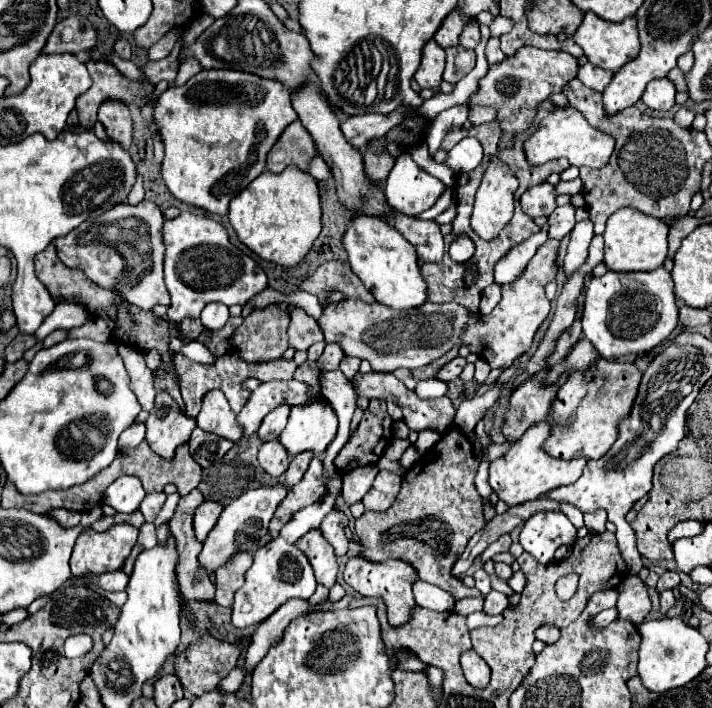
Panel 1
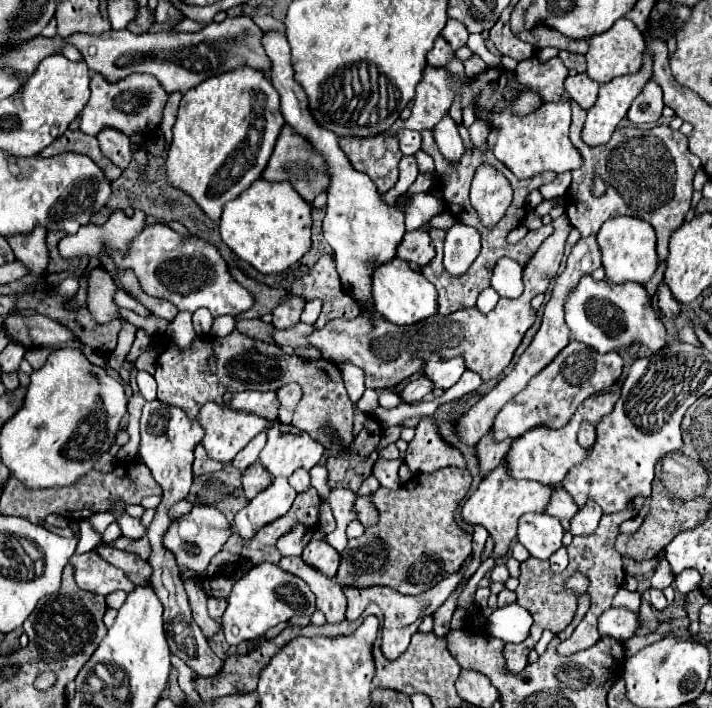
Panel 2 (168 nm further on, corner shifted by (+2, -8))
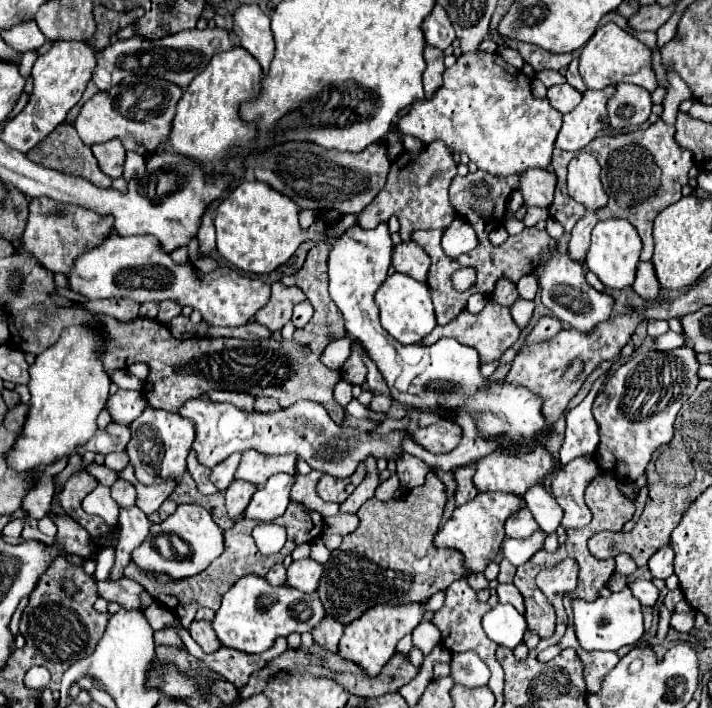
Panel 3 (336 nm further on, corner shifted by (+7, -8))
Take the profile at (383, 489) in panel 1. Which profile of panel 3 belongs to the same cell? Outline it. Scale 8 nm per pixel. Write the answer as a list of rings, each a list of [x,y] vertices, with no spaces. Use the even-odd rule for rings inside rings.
[[[338,512],[336,516],[324,518],[326,530],[332,532],[332,534],[340,534],[340,536],[346,536],[346,534],[354,532],[358,528],[358,522],[360,522],[358,516],[350,514],[350,512]]]

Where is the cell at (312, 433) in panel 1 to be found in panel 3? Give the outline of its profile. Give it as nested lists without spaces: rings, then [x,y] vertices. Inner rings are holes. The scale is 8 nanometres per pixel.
[[[248,450],[242,454],[242,464],[238,466],[236,478],[262,486],[272,474],[296,472],[296,454],[282,454],[282,456],[264,456],[256,450]]]

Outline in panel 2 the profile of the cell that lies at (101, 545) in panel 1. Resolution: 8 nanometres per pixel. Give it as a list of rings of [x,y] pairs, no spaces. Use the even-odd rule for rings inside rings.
[[[97,552],[73,554],[69,560],[75,566],[75,582],[87,592],[107,596],[115,590],[131,592],[135,584],[123,574],[123,570],[107,564]]]

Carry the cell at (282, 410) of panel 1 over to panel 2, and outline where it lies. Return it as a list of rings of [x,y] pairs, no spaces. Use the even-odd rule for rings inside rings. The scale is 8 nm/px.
[[[261,432],[259,436],[255,436],[235,458],[233,458],[233,468],[237,468],[237,470],[245,470],[247,466],[251,466],[251,464],[255,464],[257,462],[257,458],[259,458],[259,452],[261,452],[261,448],[263,448],[263,444],[265,444],[265,440],[267,440],[267,434],[265,432]]]

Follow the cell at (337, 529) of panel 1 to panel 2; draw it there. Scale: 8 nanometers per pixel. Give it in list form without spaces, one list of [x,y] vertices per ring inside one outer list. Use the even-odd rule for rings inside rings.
[[[311,540],[305,546],[301,558],[305,564],[311,564],[311,568],[317,568],[325,576],[335,576],[339,568],[339,554],[333,548],[329,548],[325,540]]]

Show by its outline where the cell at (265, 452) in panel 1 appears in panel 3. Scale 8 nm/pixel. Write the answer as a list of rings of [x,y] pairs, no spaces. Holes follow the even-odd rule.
[[[234,480],[230,484],[230,488],[226,490],[226,508],[230,518],[236,520],[236,516],[242,516],[242,512],[246,510],[252,494],[258,490],[256,484],[250,484],[246,480]]]

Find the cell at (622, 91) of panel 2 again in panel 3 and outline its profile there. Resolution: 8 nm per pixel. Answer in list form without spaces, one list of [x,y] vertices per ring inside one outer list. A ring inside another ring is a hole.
[[[606,86],[602,90],[586,90],[584,100],[568,114],[564,114],[564,124],[560,128],[556,146],[562,150],[582,150],[598,134],[608,128],[608,100],[616,94],[616,86]]]

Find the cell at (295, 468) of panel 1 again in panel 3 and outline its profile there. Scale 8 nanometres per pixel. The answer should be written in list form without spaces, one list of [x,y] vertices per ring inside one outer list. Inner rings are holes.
[[[312,470],[310,474],[296,474],[294,476],[294,486],[292,486],[292,500],[306,504],[306,508],[312,508],[316,512],[320,512],[324,518],[326,516],[334,516],[340,510],[340,504],[326,504],[318,492],[316,492],[316,482],[320,480],[322,472]]]

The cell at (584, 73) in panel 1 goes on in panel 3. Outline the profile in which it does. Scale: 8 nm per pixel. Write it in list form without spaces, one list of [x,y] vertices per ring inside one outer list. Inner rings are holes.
[[[564,82],[554,88],[548,88],[548,100],[550,100],[550,104],[554,104],[554,108],[568,114],[582,102],[582,92],[576,90],[574,86],[570,86],[568,82]]]

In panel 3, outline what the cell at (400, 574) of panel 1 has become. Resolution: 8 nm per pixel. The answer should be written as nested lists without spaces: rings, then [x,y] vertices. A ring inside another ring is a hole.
[[[428,600],[410,602],[410,604],[402,604],[402,606],[376,604],[376,606],[368,608],[360,618],[356,618],[344,626],[344,634],[340,638],[340,654],[346,660],[358,662],[358,666],[362,666],[370,676],[376,676],[382,670],[382,666],[396,652],[396,644],[422,622],[426,604],[428,604]]]

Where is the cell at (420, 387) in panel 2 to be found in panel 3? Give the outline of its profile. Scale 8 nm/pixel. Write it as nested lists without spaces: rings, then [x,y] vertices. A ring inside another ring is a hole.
[[[376,394],[376,396],[374,396],[374,400],[372,400],[372,404],[370,404],[370,410],[374,410],[374,412],[388,412],[388,410],[390,410],[390,406],[392,406],[392,402],[394,402],[394,398],[392,398],[392,396]]]

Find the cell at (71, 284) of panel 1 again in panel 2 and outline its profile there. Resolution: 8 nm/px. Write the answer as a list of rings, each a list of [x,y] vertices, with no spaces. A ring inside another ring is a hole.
[[[35,228],[27,236],[7,236],[13,254],[17,260],[21,260],[35,278],[43,278],[45,266],[49,264],[49,252],[45,246],[45,228]]]

